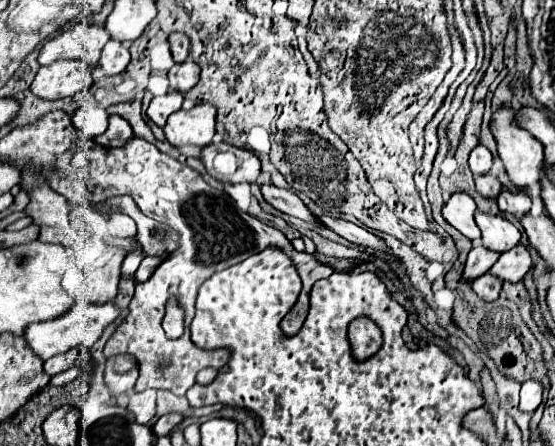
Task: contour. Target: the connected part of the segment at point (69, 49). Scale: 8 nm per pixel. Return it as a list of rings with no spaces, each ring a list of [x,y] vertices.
[[[88,22],[76,24],[72,30],[66,30],[44,44],[40,50],[40,66],[48,66],[58,60],[84,60],[92,68],[98,66],[100,52],[110,40],[104,28]]]

